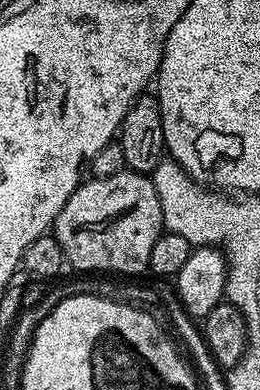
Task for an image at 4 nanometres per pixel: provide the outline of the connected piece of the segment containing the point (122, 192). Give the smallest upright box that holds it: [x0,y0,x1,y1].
[53,169,165,275]

